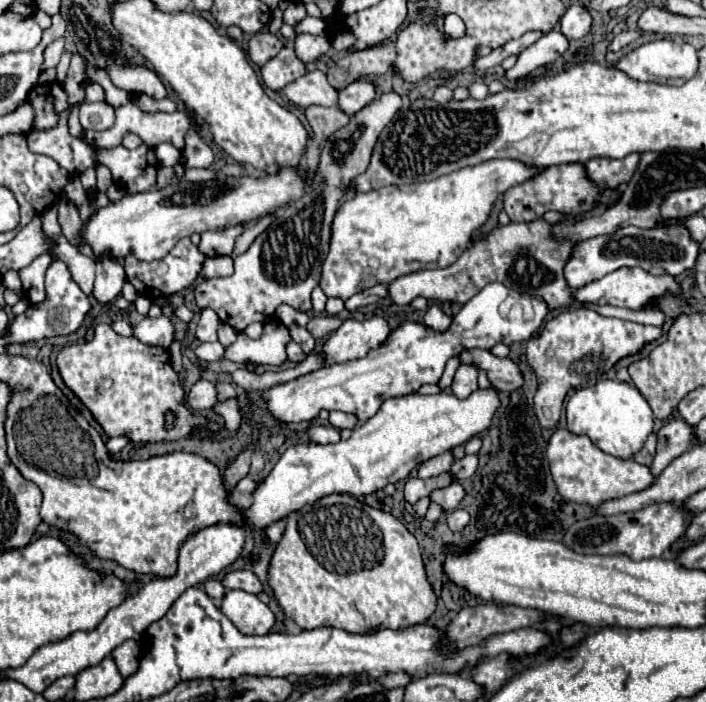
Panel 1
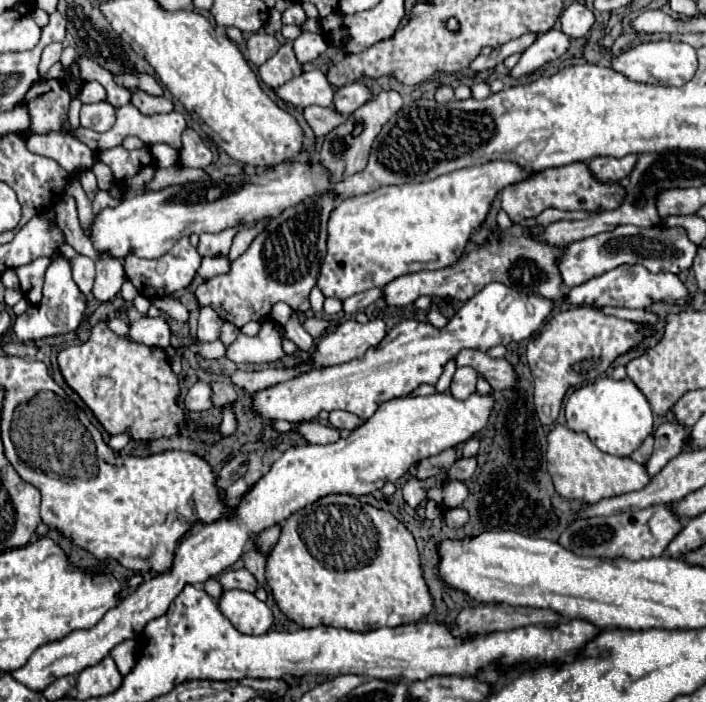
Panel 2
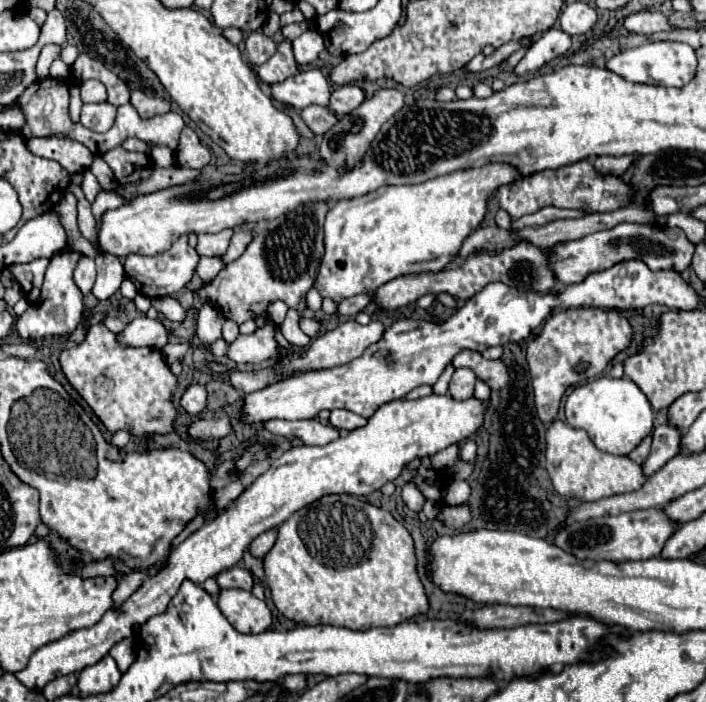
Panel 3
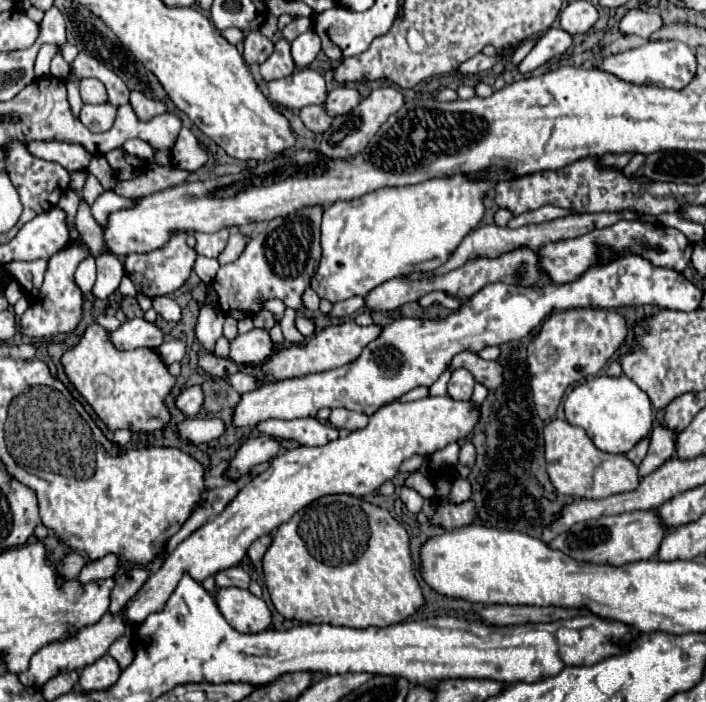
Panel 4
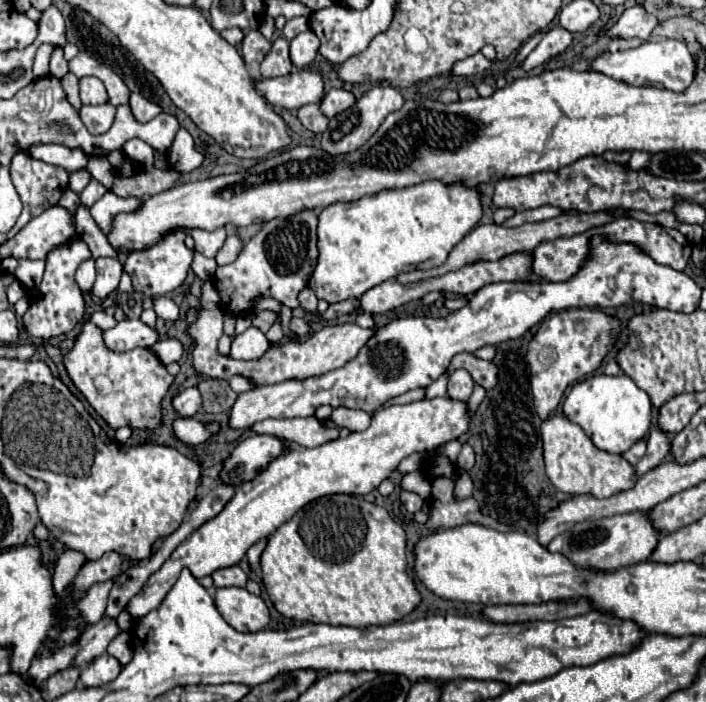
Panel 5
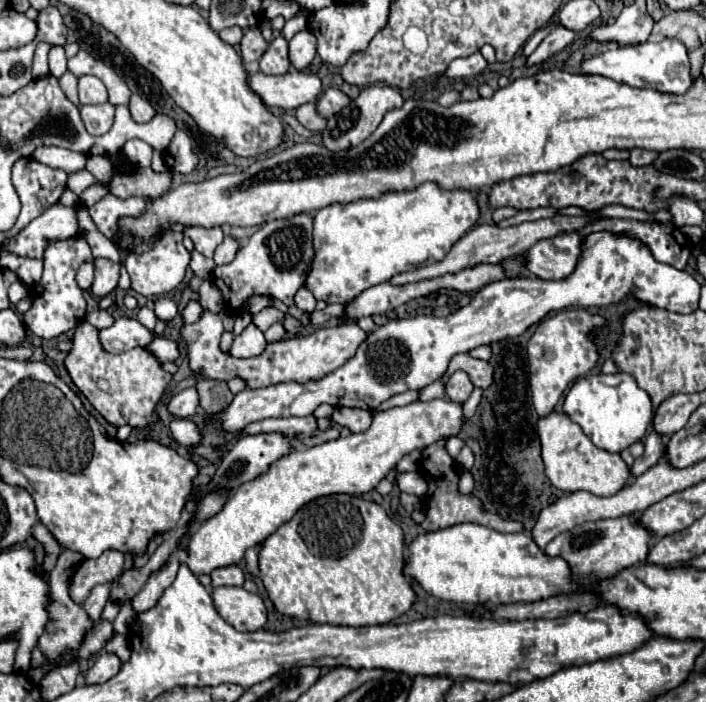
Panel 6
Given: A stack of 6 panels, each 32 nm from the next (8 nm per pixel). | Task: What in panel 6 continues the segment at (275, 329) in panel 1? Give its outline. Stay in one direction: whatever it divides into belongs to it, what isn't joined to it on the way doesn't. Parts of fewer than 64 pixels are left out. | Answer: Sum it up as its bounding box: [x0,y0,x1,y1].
[230,324,266,358]

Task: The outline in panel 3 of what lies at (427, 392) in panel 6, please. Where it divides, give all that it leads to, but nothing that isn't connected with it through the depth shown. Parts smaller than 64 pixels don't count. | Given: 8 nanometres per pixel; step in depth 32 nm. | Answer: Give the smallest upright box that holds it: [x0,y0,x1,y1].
[432,364,454,394]

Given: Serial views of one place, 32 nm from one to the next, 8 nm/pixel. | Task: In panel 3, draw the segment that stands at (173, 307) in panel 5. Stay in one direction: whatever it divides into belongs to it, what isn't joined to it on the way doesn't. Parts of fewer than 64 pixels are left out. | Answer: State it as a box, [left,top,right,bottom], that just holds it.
[152,296,184,322]

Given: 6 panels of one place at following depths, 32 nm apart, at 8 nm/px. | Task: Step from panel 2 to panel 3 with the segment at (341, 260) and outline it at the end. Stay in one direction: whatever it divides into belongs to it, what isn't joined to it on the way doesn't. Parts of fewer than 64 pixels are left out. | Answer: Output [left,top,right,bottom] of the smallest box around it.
[314,164,522,302]

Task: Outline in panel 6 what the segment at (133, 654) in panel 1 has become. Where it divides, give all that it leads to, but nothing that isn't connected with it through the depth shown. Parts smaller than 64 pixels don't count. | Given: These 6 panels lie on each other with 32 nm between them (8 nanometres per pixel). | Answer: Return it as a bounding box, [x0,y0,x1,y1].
[106,634,131,663]

